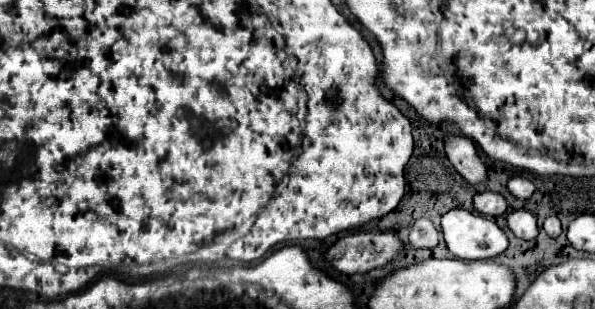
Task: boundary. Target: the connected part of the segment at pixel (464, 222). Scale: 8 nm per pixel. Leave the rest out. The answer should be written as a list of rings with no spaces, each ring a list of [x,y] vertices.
[[[463,208],[449,210],[441,220],[441,228],[443,228],[443,236],[445,236],[449,252],[459,260],[489,260],[503,254],[509,246],[505,232],[493,220],[475,216]]]

